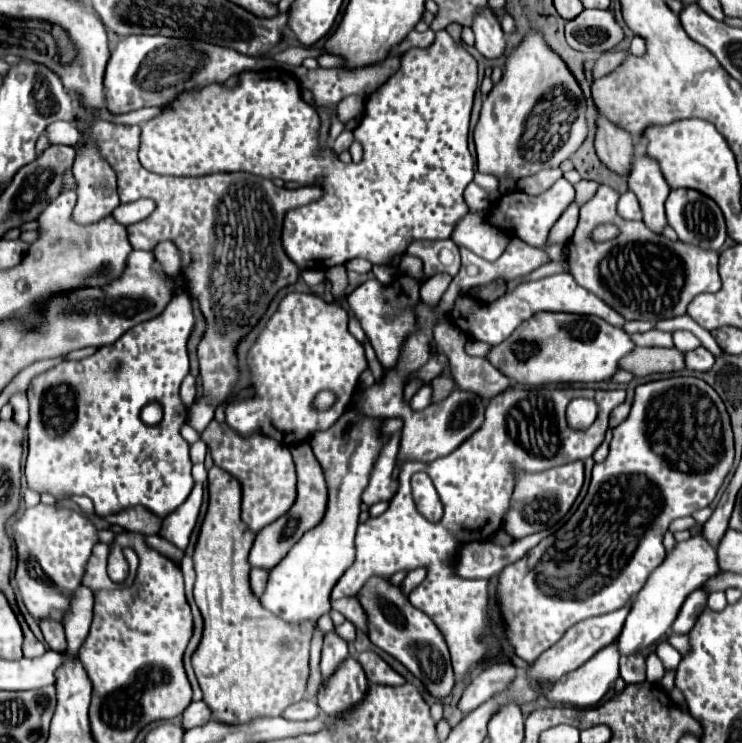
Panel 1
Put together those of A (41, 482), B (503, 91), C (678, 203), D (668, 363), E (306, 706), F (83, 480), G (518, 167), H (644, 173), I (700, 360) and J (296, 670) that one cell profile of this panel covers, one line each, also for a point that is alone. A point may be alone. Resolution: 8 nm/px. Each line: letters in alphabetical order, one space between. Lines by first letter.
A F
B G
C
D
E
H
I
J

